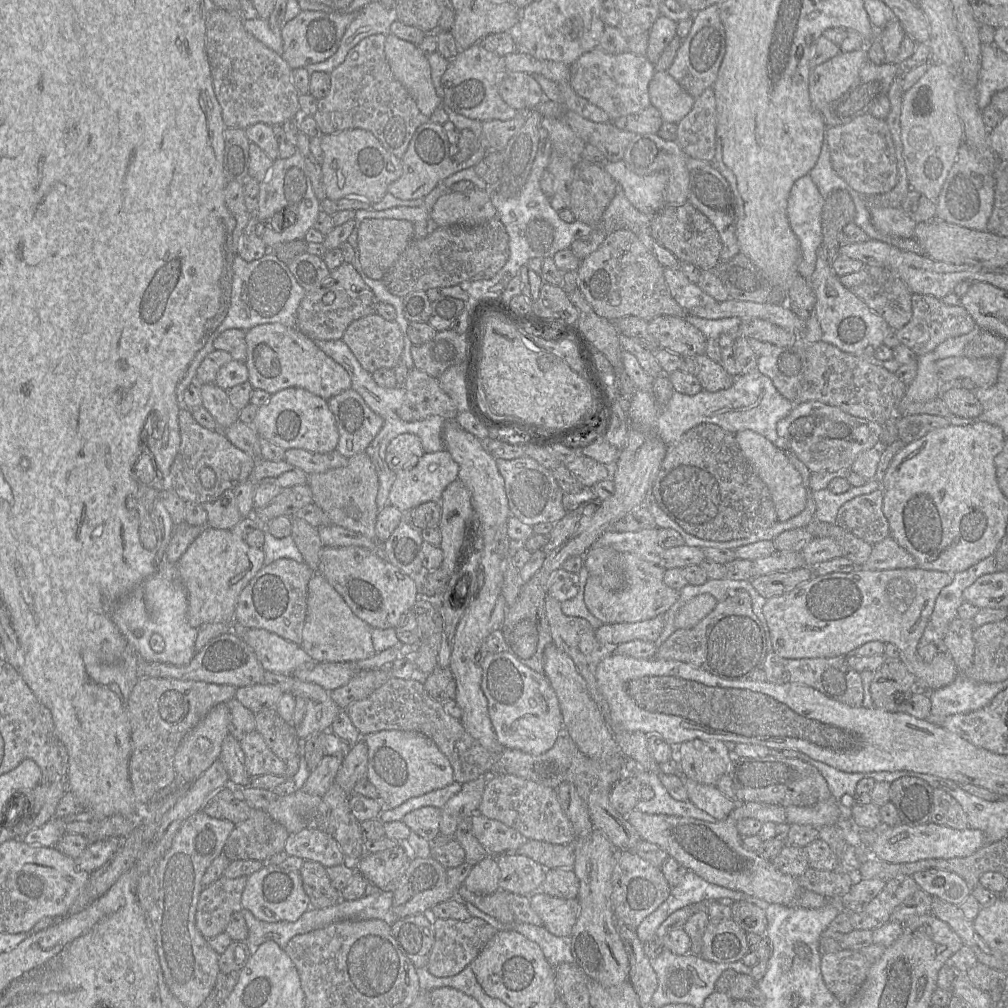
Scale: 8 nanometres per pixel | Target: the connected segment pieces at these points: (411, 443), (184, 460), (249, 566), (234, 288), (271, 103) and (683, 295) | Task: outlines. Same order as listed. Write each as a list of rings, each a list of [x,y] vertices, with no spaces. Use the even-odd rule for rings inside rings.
[[[404,433],[390,441],[386,448],[385,461],[397,473],[405,467],[414,466],[423,454],[420,438],[415,434]]]
[[[183,406],[179,410],[178,422],[181,441],[177,455],[171,465],[170,474],[172,489],[181,499],[196,504],[214,501],[225,490],[233,489],[248,480],[257,461],[234,446],[222,430],[209,430],[201,426],[193,418],[191,411]],[[204,467],[212,468],[216,475],[216,481],[210,488],[205,488],[200,481],[200,471]]]
[[[204,526],[204,530],[175,563],[187,591],[188,623],[194,628],[199,628],[206,623],[233,623],[239,594],[264,566],[264,559],[265,555],[262,548],[249,546],[243,538],[234,535],[229,529],[215,529]]]
[[[267,251],[261,258],[251,262],[246,262],[236,254],[233,259],[229,308],[214,338],[231,328],[246,332],[254,326],[267,323],[280,323],[295,328],[297,309],[305,294],[288,266],[272,251]]]
[[[214,9],[207,14],[206,53],[226,127],[246,129],[256,123],[273,126],[300,117],[300,93],[293,82],[293,69],[281,55],[245,29],[240,14],[224,9]]]
[[[679,267],[663,268],[663,276],[672,298],[684,310],[716,303],[716,300],[702,291],[696,283],[691,283]]]

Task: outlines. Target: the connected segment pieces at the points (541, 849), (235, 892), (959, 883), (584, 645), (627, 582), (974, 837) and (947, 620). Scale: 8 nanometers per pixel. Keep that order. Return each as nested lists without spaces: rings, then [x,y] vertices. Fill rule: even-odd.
[[[526,841],[516,851],[541,864],[545,869],[573,869],[575,844],[553,844],[544,841]]]
[[[221,876],[201,891],[195,922],[206,939],[224,932],[232,914],[243,909],[241,897],[246,882],[247,876],[234,879]]]
[[[929,869],[916,872],[911,877],[920,890],[956,906],[971,895],[967,883],[953,872]]]
[[[550,595],[546,596],[545,610],[552,636],[552,643],[571,657],[577,667],[577,670],[586,681],[587,689],[591,698],[601,710],[606,721],[609,706],[606,699],[598,689],[596,669],[602,660],[613,654],[615,646],[599,642],[595,636],[595,629],[587,620],[581,617],[565,615],[561,609],[561,602]]]
[[[629,552],[622,553],[622,559],[624,586],[620,590],[607,589],[603,586],[600,577],[589,575],[584,590],[584,602],[590,613],[603,624],[634,623],[649,620],[660,614],[664,614],[679,597],[679,591],[668,587],[664,583],[664,573],[666,570]]]
[[[930,822],[919,826],[899,824],[889,827],[881,824],[877,829],[877,837],[871,847],[870,856],[893,864],[913,863],[926,859],[948,860],[970,856],[985,844],[983,832],[972,828],[956,830]]]
[[[995,555],[986,557],[970,568],[953,574],[952,582],[937,596],[933,611],[919,640],[918,646],[934,644],[940,650],[950,623],[958,617],[958,608],[964,602],[963,591],[977,578],[997,571]]]

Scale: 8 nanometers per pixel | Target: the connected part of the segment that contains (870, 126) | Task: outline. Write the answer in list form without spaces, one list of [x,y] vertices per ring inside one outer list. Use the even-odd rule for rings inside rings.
[[[867,113],[846,124],[827,127],[824,140],[834,172],[854,191],[871,196],[886,193],[895,186],[898,173],[895,148],[885,120]]]

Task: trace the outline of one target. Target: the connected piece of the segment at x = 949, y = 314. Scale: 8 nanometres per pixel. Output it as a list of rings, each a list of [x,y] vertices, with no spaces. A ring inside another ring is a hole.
[[[912,294],[911,318],[900,329],[895,331],[899,342],[910,348],[917,356],[933,352],[944,340],[970,332],[975,326],[975,321],[960,305],[947,305],[941,299],[931,295]]]

